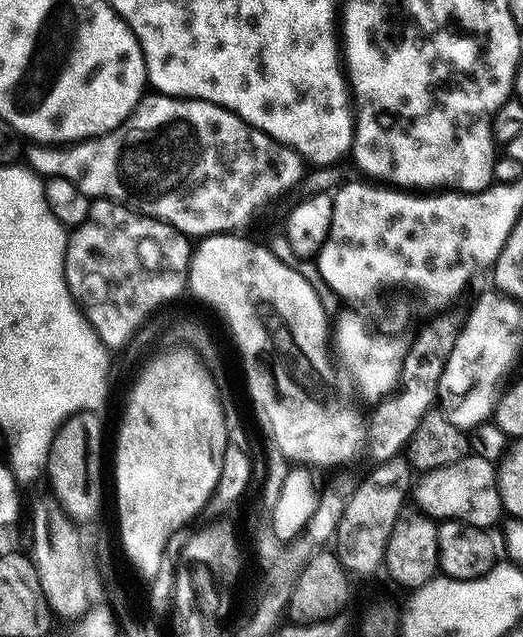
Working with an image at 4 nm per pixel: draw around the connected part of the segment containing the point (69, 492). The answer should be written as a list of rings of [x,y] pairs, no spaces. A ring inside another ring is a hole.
[[[93,412],[71,416],[57,430],[47,459],[46,479],[51,479],[54,499],[76,522],[91,520],[103,504],[103,428]]]

